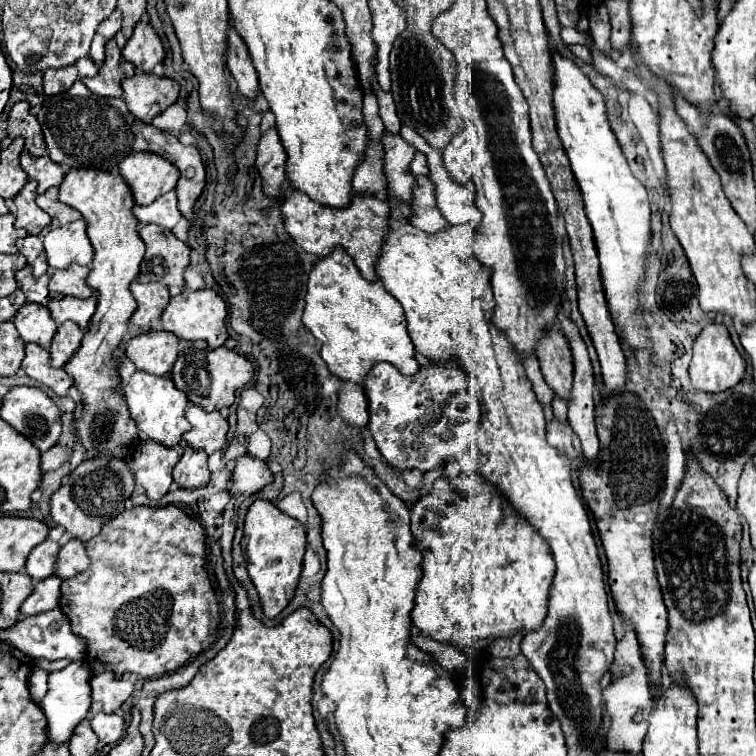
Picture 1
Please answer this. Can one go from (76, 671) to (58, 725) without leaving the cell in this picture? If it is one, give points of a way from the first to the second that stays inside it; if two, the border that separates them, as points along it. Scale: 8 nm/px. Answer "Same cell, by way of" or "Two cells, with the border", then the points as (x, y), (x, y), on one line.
Same cell, by way of (70, 695)

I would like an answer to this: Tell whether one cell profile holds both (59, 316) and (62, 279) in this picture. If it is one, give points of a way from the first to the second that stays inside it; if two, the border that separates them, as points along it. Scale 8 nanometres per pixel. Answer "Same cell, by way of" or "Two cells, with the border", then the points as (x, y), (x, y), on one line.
Two cells, with the border (64, 296), (85, 299), (90, 298), (92, 295), (94, 295)

